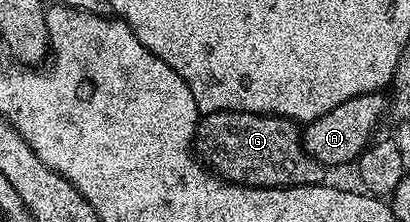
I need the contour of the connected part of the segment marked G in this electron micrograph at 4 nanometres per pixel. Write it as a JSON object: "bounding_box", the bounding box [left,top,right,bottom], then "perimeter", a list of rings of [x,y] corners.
{"bounding_box":[194,111,327,189],"perimeter":[[[216,111],[215,113],[207,113],[199,120],[198,135],[194,138],[194,147],[197,156],[217,176],[223,181],[231,181],[234,185],[247,185],[248,187],[256,187],[257,189],[280,189],[287,185],[321,185],[327,180],[327,170],[316,158],[308,155],[308,151],[302,145],[302,129],[299,122],[293,121],[290,117],[277,117],[275,113],[245,113],[244,111]]]}

